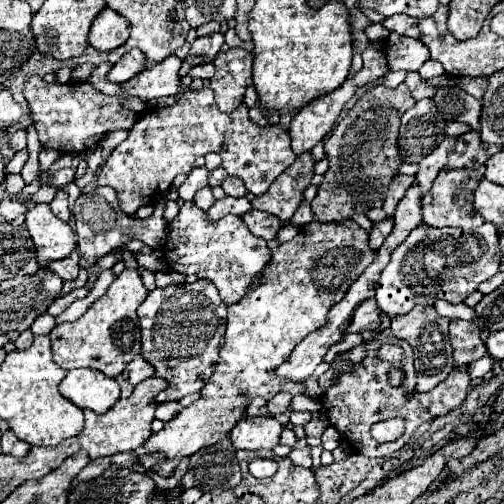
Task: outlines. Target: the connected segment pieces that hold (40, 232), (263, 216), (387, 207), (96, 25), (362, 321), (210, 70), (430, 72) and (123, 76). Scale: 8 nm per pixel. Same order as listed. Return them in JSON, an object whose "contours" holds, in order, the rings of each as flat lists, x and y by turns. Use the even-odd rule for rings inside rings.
{"contours":[[[36,204,26,214,26,230,36,244,38,264,46,268,50,260,66,258,76,248,76,234,68,222,56,218,48,204]],[[256,208,248,210,248,212,242,216,242,220,244,220,244,224,248,226,248,230,250,230,254,236,264,238,266,242,268,242,268,240,274,240,276,234,278,234,278,230,280,230,280,226,282,226,282,224,276,220,276,216,266,214,266,212,262,212,262,210,256,210]],[[404,174,394,176,394,178,390,180,390,184,388,184,388,192,386,192,386,196,384,196,384,204,382,204,382,210,384,210,388,216,394,214,398,200,404,196,406,188,408,188,412,182,414,182,414,176,404,176]],[[104,8,92,22,90,28,90,44,100,52,110,52,122,46,130,36,130,24,114,12,112,8]],[[374,298,362,302,356,308,356,316,352,318,352,322,348,324,348,328,342,332,342,336,348,334,360,334,364,330,378,330,380,328,380,308,376,304]],[[198,64,190,70,190,76,192,78,212,78,214,76,214,66,212,64]],[[426,60,418,72,420,72,420,76,422,76,424,80,430,80,430,78,434,78,434,76,444,74,444,68,442,68,442,64,438,64,436,60]],[[130,50,112,66,112,70,106,74,106,78,110,82,122,84,124,80,130,80,134,74,138,74,138,70,144,68,144,62,146,62,146,58,142,56,142,52]]]}

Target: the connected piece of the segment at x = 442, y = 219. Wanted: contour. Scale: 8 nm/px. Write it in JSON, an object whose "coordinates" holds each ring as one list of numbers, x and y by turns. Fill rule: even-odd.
{"coordinates":[[472,130,466,136,462,136,456,144,456,150,450,154,448,164,442,168,442,172,436,176,432,188,422,198,422,218,430,226,458,226,462,230,474,228,482,224,482,216,478,216,472,200,472,192,476,188,476,182,484,176,484,164,486,164,486,146,482,140,478,140,478,132]]}

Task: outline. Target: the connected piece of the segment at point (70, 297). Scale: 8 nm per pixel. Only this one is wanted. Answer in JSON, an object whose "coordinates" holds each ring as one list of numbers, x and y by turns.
{"coordinates":[[76,288,76,290,72,290,72,292,68,292,66,296,62,296,62,298,56,298,52,304,50,304,50,308,48,308,48,314,50,316,60,316,72,302,76,302,76,300,80,300,80,298,84,298,88,294,88,290,86,288]]}

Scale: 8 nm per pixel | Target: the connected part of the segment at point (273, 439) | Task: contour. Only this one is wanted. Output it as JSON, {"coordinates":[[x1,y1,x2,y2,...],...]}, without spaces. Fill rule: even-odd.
{"coordinates":[[254,416,240,420,232,432,230,440,234,448,242,450,274,450,280,440,282,426,274,418]]}

